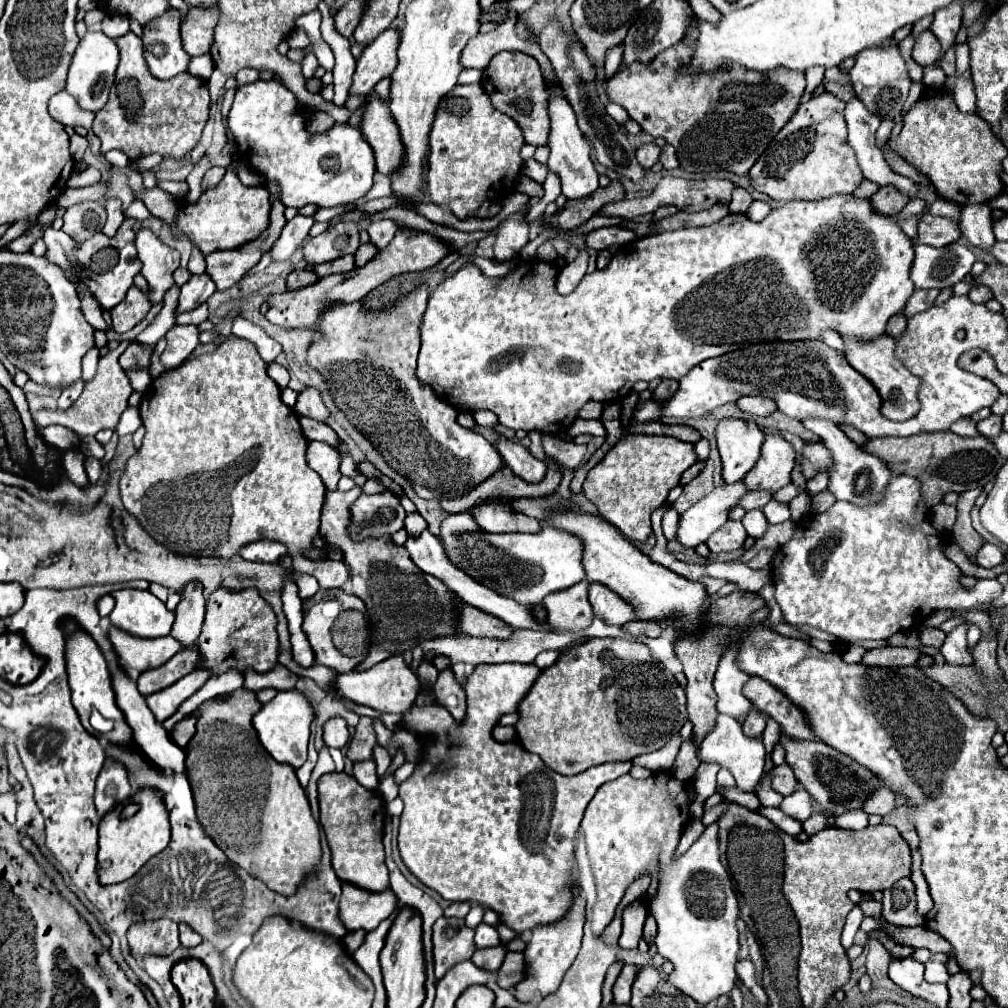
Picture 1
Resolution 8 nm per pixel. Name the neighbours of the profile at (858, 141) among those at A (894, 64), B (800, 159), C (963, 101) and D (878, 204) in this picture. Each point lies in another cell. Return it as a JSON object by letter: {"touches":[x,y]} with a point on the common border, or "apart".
{"A":{"touches":[867,108]},"B":{"touches":[850,143]},"C":"apart","D":{"touches":[896,190]}}

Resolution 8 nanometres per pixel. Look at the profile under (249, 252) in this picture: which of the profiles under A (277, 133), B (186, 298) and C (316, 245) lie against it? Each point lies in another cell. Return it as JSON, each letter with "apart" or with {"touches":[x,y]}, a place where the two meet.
{"A":{"touches":[282,202]},"B":{"touches":[211,279]},"C":"apart"}

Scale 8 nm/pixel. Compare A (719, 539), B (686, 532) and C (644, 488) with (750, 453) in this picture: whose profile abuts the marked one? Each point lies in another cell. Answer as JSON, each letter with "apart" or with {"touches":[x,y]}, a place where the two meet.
{"A":"apart","B":{"touches":[733,482]},"C":"apart"}

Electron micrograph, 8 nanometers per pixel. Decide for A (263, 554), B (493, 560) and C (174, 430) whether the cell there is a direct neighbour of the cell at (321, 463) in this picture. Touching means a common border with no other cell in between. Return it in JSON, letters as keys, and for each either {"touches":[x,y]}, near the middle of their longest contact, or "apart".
{"A":"apart","B":"apart","C":{"touches":[312,468]}}

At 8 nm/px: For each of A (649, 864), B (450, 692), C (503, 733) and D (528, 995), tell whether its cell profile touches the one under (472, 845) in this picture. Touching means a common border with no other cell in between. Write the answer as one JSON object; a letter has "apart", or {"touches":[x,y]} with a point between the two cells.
{"A":{"touches":[594,795]},"B":{"touches":[450,712]},"C":{"touches":[499,740]},"D":{"touches":[566,913]}}

